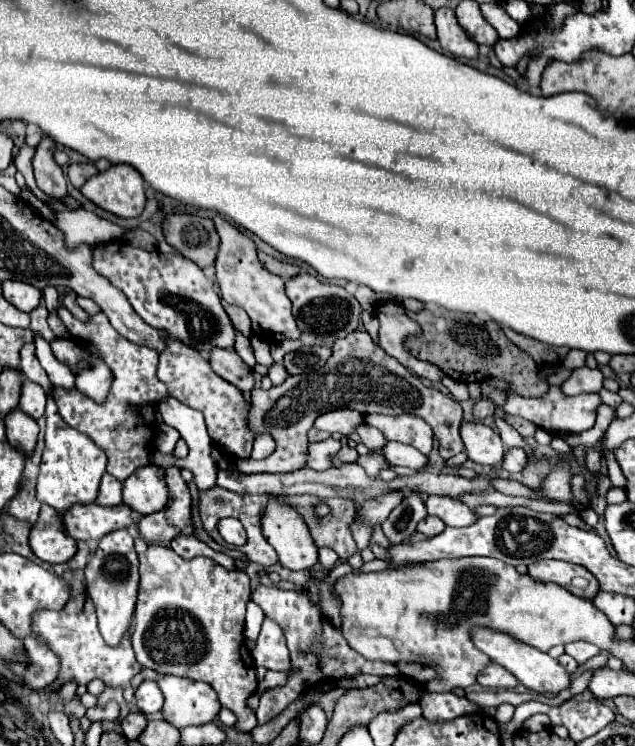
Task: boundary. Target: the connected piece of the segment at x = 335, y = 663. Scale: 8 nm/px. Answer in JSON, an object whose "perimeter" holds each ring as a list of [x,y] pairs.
{"perimeter":[[[258,585],[252,593],[252,601],[256,601],[264,615],[272,621],[276,621],[288,641],[288,649],[290,649],[290,659],[292,659],[292,669],[294,675],[288,679],[288,683],[284,687],[274,687],[262,693],[260,697],[260,707],[258,707],[258,723],[266,723],[272,717],[276,717],[288,703],[292,703],[302,691],[308,689],[308,683],[320,683],[324,681],[336,681],[340,677],[350,677],[350,675],[358,675],[358,673],[372,673],[372,675],[399,675],[400,669],[394,663],[382,663],[382,661],[370,661],[364,659],[360,653],[356,653],[354,649],[348,647],[346,639],[342,637],[340,629],[336,629],[322,613],[316,605],[312,605],[312,601],[302,593],[302,591],[282,591],[276,589],[274,585]]]}

